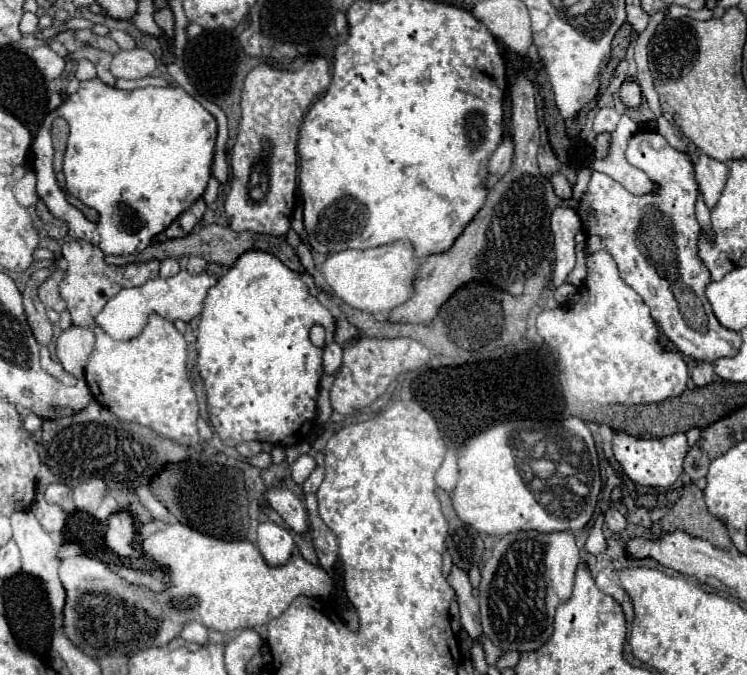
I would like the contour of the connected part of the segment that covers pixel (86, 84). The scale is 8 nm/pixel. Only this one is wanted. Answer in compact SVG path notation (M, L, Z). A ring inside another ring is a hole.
M99 79L83 81L77 93L45 117L31 145L37 193L55 217L67 221L73 239L97 245L105 255L139 253L203 195L211 177L215 139L215 117L183 87L121 91ZM55 117L63 117L71 129L63 161L67 191L93 207L99 213L99 223L89 223L65 201L63 191L57 191L51 167L51 123Z

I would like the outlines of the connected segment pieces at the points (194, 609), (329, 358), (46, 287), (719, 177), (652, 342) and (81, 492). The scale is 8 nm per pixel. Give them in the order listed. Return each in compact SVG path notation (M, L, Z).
M181 523L167 525L163 531L157 531L157 533L149 535L147 539L143 539L143 553L145 553L147 559L151 559L151 561L155 561L157 565L169 569L169 583L171 583L171 585L169 585L169 589L167 589L165 593L151 593L151 591L147 591L147 589L143 589L143 587L129 585L129 583L123 581L113 569L109 569L105 563L101 563L101 561L97 561L97 559L89 559L89 557L81 551L81 545L77 545L77 543L73 543L73 541L69 541L69 543L63 541L63 543L61 543L61 547L59 547L59 551L57 551L57 561L59 561L59 577L61 577L61 583L63 583L65 591L67 591L65 617L63 617L63 633L73 641L73 645L81 647L81 651L85 651L85 655L89 655L89 657L103 657L103 655L111 655L111 653L113 653L113 655L129 655L129 653L137 653L137 651L143 651L143 649L149 649L149 647L161 647L161 645L167 645L171 639L175 639L175 637L179 635L183 623L187 623L187 621L199 621L201 625L211 627L211 629L217 629L217 631L223 631L223 633L235 631L235 629L245 629L245 627L267 625L271 619L279 617L279 615L291 605L291 601L293 601L295 597L305 595L305 597L323 597L323 599L327 599L327 597L331 597L331 593L333 593L335 587L337 587L337 579L335 579L335 577L331 577L323 567L305 561L301 555L291 555L291 559L289 559L285 565L271 567L271 565L263 559L263 555L259 553L257 545L251 543L251 541L247 541L247 539L231 539L231 541L227 541L227 539L217 539L217 537L211 537L211 535L203 535L203 533L199 533L199 531L195 531L195 529L187 527L187 525L181 525Z
M331 343L325 347L323 351L323 367L325 367L325 373L335 373L339 367L341 367L341 345L337 343Z
M57 269L57 271L41 285L41 289L39 289L39 299L43 301L43 305L45 305L47 309L57 311L57 313L65 311L65 301L59 297L59 291L57 291L61 279L63 279L63 271Z
M701 155L699 161L695 163L695 179L699 183L699 189L701 189L703 199L705 199L709 209L715 207L719 193L725 187L727 173L729 173L727 163L711 159L709 155Z
M593 251L587 253L587 279L585 279L585 303L561 305L555 309L545 309L537 315L537 333L543 341L551 347L557 355L555 365L542 365L543 368L559 372L559 383L563 387L565 397L575 397L587 403L623 403L623 405L637 405L637 403L659 403L669 397L679 397L687 389L689 369L679 353L665 351L659 343L659 331L649 315L647 305L643 299L619 277L617 265L607 251Z
M89 479L87 483L73 489L73 499L75 499L77 509L87 511L91 515L101 505L103 495L105 495L105 481L103 479Z

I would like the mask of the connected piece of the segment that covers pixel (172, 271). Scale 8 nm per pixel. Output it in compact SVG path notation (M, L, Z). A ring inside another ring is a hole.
M165 259L161 261L161 277L171 277L171 275L177 275L181 271L181 265L177 259Z

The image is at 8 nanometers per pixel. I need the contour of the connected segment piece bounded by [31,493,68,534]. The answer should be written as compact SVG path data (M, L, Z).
M37 493L31 510L41 525L51 534L58 534L65 526L68 515L57 505L46 502Z

